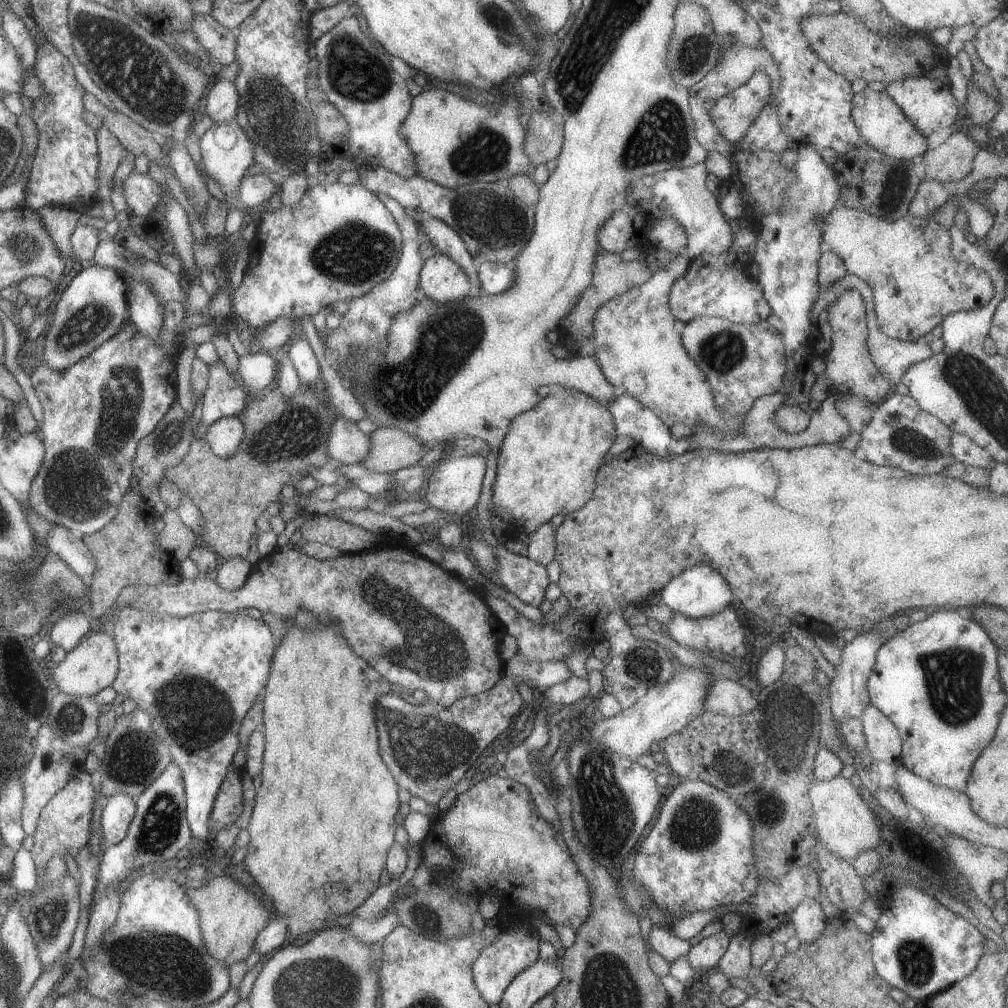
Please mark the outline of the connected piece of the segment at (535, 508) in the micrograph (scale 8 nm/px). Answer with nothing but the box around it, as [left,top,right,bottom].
[492,386,617,534]

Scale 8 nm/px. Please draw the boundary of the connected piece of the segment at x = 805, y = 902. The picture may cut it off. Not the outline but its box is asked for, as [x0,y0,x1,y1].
[791,898,828,944]

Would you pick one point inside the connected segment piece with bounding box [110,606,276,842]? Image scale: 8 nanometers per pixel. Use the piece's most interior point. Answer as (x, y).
(196, 676)

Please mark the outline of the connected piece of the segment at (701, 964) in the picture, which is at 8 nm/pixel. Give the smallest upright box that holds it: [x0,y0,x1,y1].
[686,931,730,979]

